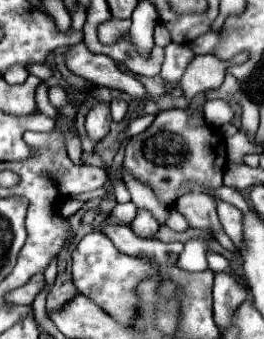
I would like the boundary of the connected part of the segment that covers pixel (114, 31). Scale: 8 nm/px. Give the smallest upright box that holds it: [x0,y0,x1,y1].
[98,20,130,44]

